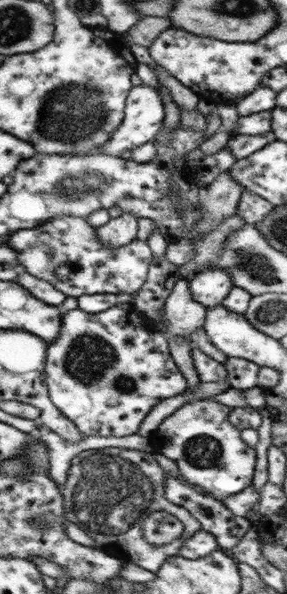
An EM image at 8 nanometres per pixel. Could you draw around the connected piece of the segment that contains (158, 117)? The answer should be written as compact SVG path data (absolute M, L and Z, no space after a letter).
M146 85L133 86L127 96L124 109L124 118L118 130L112 134L112 138L102 143L97 150L90 154L121 156L124 151L133 151L135 147L151 142L155 134L164 127L165 106L159 91Z

